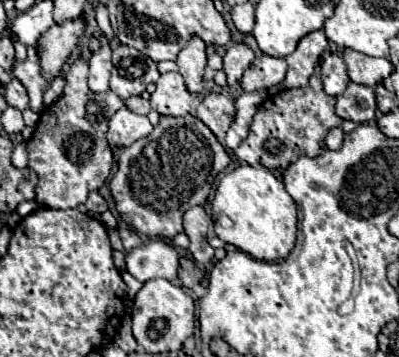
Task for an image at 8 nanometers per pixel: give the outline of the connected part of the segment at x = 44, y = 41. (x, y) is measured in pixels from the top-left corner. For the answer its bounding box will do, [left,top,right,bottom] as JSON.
[39,17,83,83]

